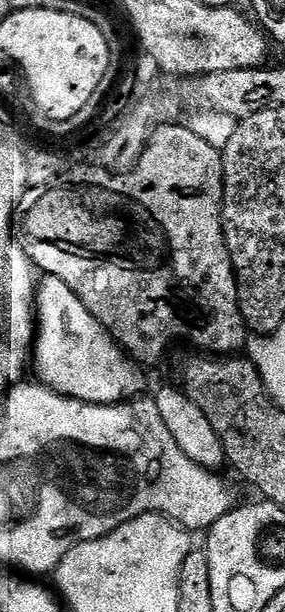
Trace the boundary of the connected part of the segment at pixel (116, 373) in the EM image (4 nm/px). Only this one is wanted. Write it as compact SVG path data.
M47 275L41 276L36 286L34 369L35 365L39 384L91 405L114 405L139 398L147 390L144 388L148 381L139 373L137 362L108 334L106 327L86 311L82 299L78 299L62 279Z

